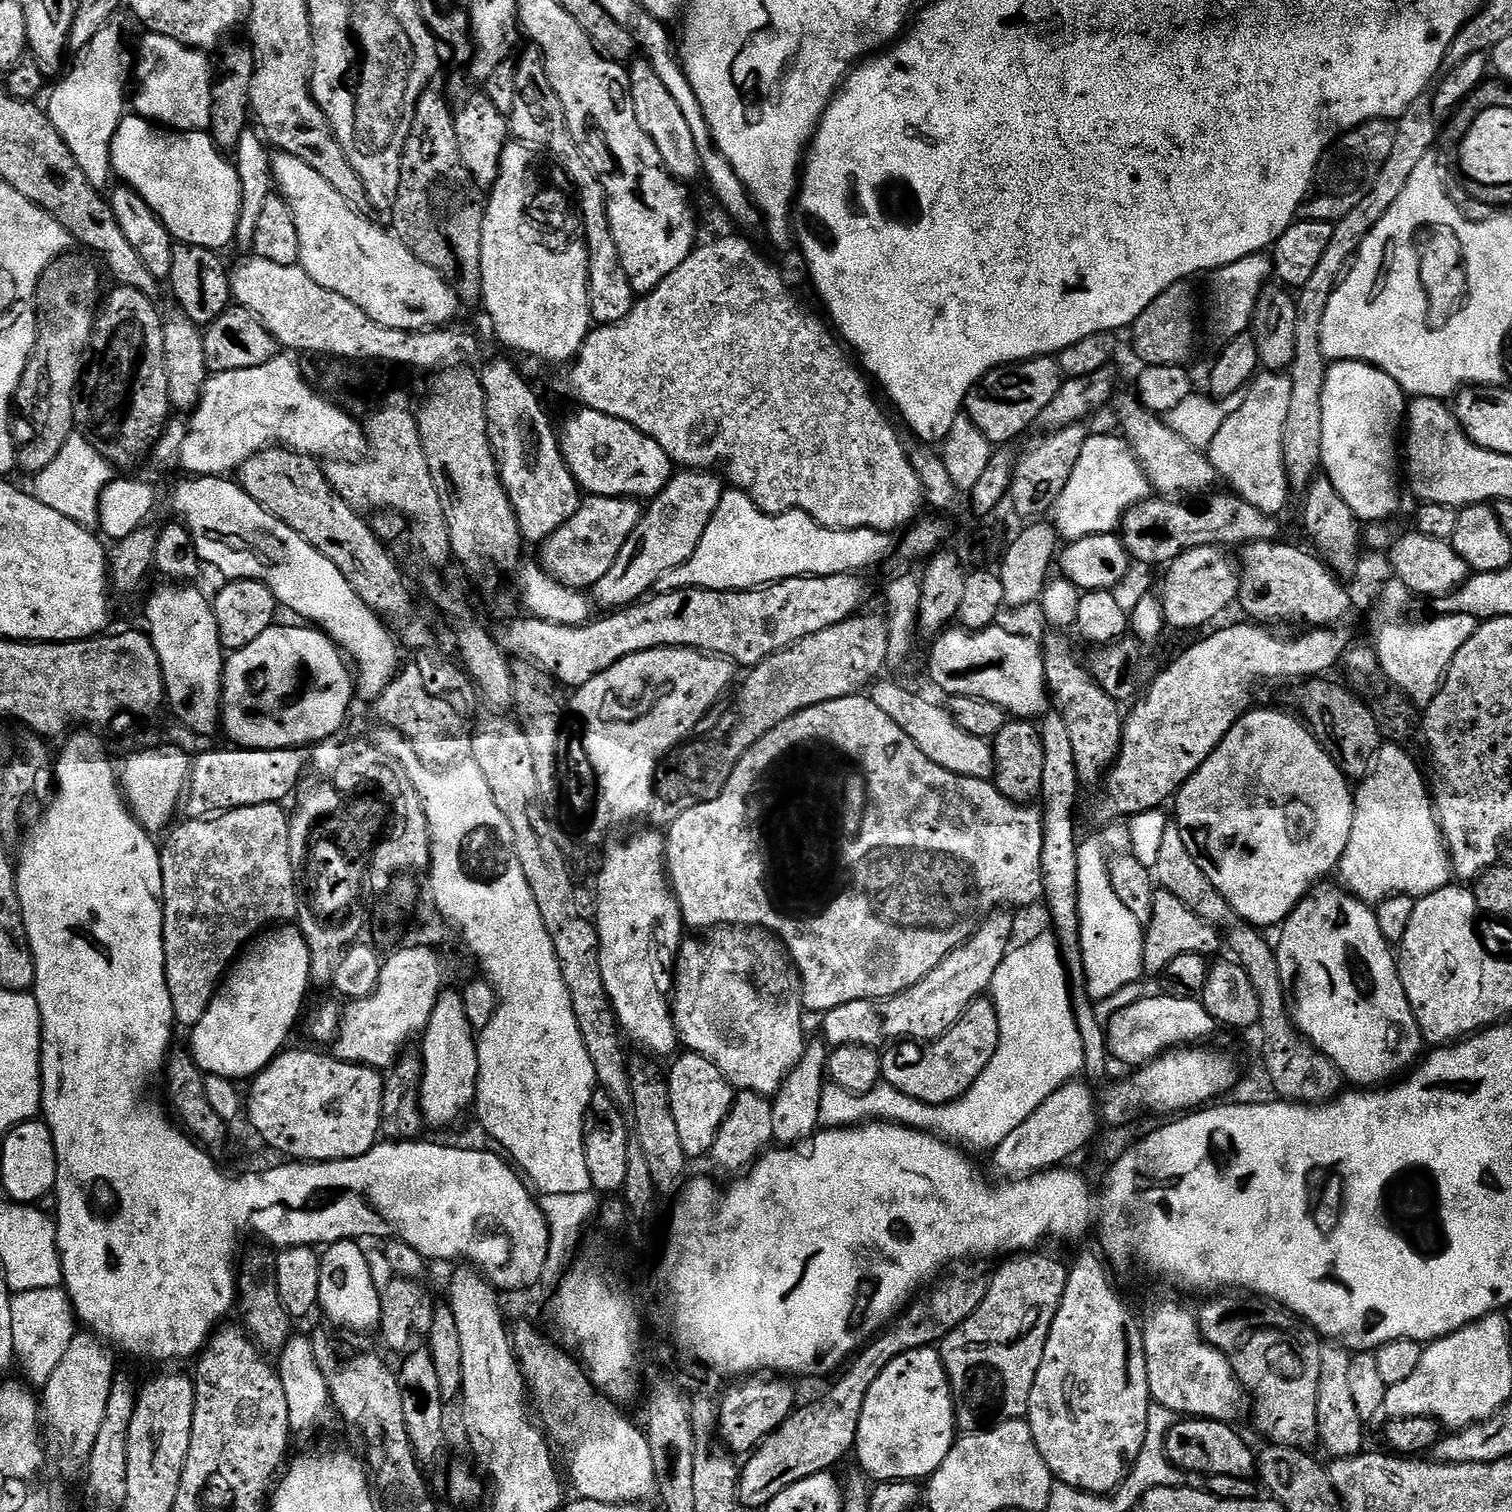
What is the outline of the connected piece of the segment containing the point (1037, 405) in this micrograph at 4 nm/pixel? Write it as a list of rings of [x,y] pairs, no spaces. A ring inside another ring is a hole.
[[[1035,356],[1032,360],[1002,364],[993,372],[986,373],[968,391],[963,411],[993,446],[1008,446],[1011,440],[1018,439],[1031,424],[1039,421],[1042,410],[1046,410],[1049,402],[1054,402],[1065,379],[1059,359],[1052,356]]]

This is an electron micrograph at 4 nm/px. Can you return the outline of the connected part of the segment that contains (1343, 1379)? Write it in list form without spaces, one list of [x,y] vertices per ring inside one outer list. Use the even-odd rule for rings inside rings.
[[[1324,1346],[1320,1349],[1322,1366],[1318,1373],[1318,1422],[1316,1434],[1319,1447],[1329,1452],[1329,1457],[1341,1460],[1358,1456],[1365,1451],[1364,1428],[1366,1422],[1358,1414],[1354,1397],[1350,1390],[1350,1353],[1347,1348]]]

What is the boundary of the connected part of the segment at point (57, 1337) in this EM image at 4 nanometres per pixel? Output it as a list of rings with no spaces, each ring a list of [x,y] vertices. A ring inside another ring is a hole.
[[[63,1287],[41,1292],[18,1292],[12,1297],[10,1319],[14,1326],[16,1364],[24,1371],[23,1379],[32,1386],[48,1384],[50,1374],[54,1374],[70,1342],[78,1335],[78,1321],[76,1311],[72,1308],[72,1299]]]

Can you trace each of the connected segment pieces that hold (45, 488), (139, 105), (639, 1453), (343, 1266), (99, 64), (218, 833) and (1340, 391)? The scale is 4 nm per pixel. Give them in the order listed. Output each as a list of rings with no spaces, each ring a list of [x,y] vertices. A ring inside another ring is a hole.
[[[73,432],[58,452],[58,457],[35,475],[36,484],[32,490],[44,505],[90,530],[99,525],[101,494],[115,476],[113,465],[98,454],[86,437]]]
[[[148,32],[145,35],[145,40],[140,44],[140,61],[136,64],[136,97],[131,97],[130,104],[134,107],[135,115],[141,116],[143,120],[151,120],[157,125],[163,126],[168,130],[175,130],[177,132],[203,132],[205,130],[211,129],[212,127],[212,77],[214,75],[213,65],[208,65],[208,60],[203,51],[199,48],[188,48],[182,42],[178,42],[174,38],[166,38],[162,34],[157,32]]]
[[[520,1322],[514,1328],[520,1370],[534,1400],[536,1395],[537,1402],[552,1415],[548,1424],[553,1434],[572,1447],[568,1472],[576,1487],[575,1495],[607,1504],[640,1504],[651,1496],[655,1497],[658,1492],[656,1471],[654,1458],[650,1458],[647,1435],[616,1412],[613,1403],[597,1394],[592,1381],[571,1355],[559,1347],[556,1349],[550,1344],[543,1344],[535,1330],[526,1325]],[[559,1412],[560,1417],[556,1417]]]
[[[340,1240],[327,1245],[320,1257],[320,1302],[319,1307],[340,1328],[353,1328],[356,1332],[368,1332],[379,1329],[382,1306],[381,1289],[376,1288],[372,1277],[372,1268],[364,1257],[359,1243]]]
[[[109,26],[98,30],[94,34],[94,42],[85,48],[79,57],[80,65],[57,86],[52,92],[52,97],[46,103],[46,111],[52,123],[55,124],[58,134],[70,146],[78,166],[88,175],[88,180],[94,185],[99,185],[100,180],[113,175],[112,171],[112,139],[118,130],[121,120],[126,115],[126,96],[124,100],[124,40],[116,26]]]
[[[263,804],[262,806],[246,806],[245,808],[235,808],[232,812],[221,812],[213,815],[211,818],[188,818],[183,822],[185,824],[177,823],[175,827],[167,833],[168,841],[162,844],[160,848],[160,865],[162,866],[162,886],[164,887],[164,895],[162,903],[164,906],[164,921],[162,922],[162,934],[164,935],[164,973],[166,974],[166,986],[170,990],[170,1002],[172,1009],[176,1015],[175,1023],[177,1025],[185,1024],[185,1029],[191,1030],[193,1026],[202,1018],[202,1014],[206,1014],[206,1010],[210,1006],[210,1002],[216,996],[216,990],[220,987],[226,973],[231,969],[234,961],[245,951],[246,945],[253,938],[261,935],[265,930],[271,929],[273,926],[284,926],[289,922],[295,921],[300,915],[298,910],[298,894],[296,893],[296,865],[292,859],[292,847],[290,846],[290,830],[288,829],[290,823],[289,813],[283,812],[283,807],[280,804]]]
[[[1338,360],[1328,365],[1328,373],[1326,374],[1326,386],[1322,390],[1322,450],[1320,451],[1320,462],[1322,465],[1323,475],[1334,486],[1334,490],[1338,490],[1338,494],[1342,494],[1342,498],[1346,502],[1346,506],[1350,506],[1350,510],[1354,510],[1354,514],[1362,522],[1388,522],[1391,516],[1400,508],[1400,484],[1402,488],[1402,472],[1396,469],[1396,456],[1398,460],[1398,449],[1402,444],[1402,429],[1406,424],[1406,413],[1410,403],[1409,397],[1404,389],[1398,386],[1398,382],[1394,382],[1394,378],[1390,378],[1390,374],[1386,374],[1380,368],[1375,368],[1372,364],[1367,364],[1361,360]]]

